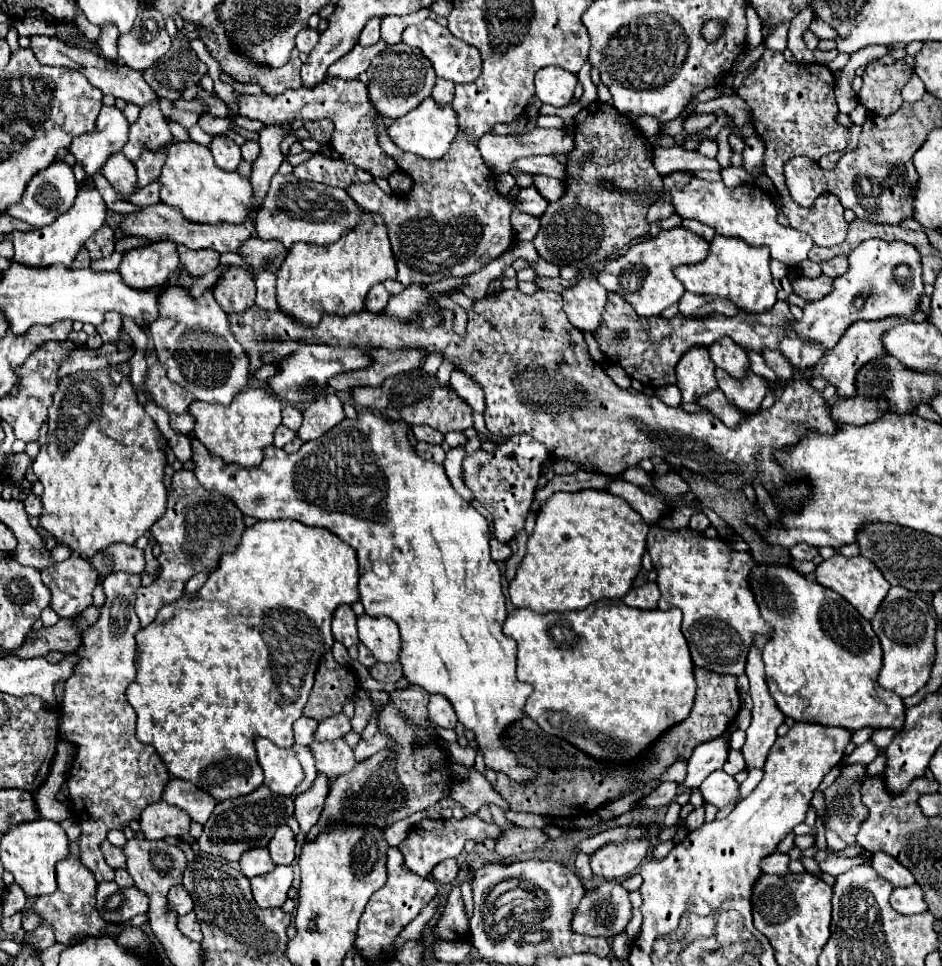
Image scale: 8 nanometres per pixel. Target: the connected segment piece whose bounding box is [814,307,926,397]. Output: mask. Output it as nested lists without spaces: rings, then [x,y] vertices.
[[[916,307],[916,311],[910,315],[910,317],[884,317],[884,319],[878,319],[878,321],[856,321],[848,327],[848,331],[842,335],[840,343],[836,343],[834,349],[826,351],[826,355],[816,363],[814,367],[814,373],[816,375],[822,375],[828,379],[828,383],[836,385],[838,387],[838,393],[844,395],[844,397],[852,397],[856,395],[856,375],[860,371],[860,367],[864,367],[866,363],[874,361],[874,359],[880,359],[884,355],[888,355],[884,343],[882,343],[882,337],[888,329],[900,325],[900,323],[922,323],[926,321],[926,313]]]

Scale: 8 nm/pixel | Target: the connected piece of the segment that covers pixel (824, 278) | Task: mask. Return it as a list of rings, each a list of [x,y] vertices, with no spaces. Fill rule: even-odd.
[[[820,275],[816,279],[804,279],[800,277],[796,283],[794,283],[794,293],[808,299],[808,301],[818,301],[822,297],[826,297],[830,291],[832,291],[832,277],[828,275]]]

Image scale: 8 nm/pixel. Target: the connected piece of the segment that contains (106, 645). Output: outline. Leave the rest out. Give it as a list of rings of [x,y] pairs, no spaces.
[[[108,575],[102,587],[106,603],[100,609],[98,621],[84,631],[84,645],[78,651],[84,659],[80,667],[76,667],[72,679],[66,681],[66,697],[62,703],[64,717],[60,721],[62,739],[74,743],[78,749],[66,785],[72,813],[82,827],[80,861],[94,873],[98,883],[114,879],[114,871],[104,863],[100,851],[106,833],[110,829],[122,829],[132,819],[138,819],[144,807],[160,801],[162,789],[170,781],[160,755],[136,739],[136,711],[126,699],[126,687],[136,675],[134,635],[140,629],[140,621],[134,603],[140,575]]]

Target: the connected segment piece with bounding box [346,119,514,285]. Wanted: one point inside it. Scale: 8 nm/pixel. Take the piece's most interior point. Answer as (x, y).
(470, 226)

